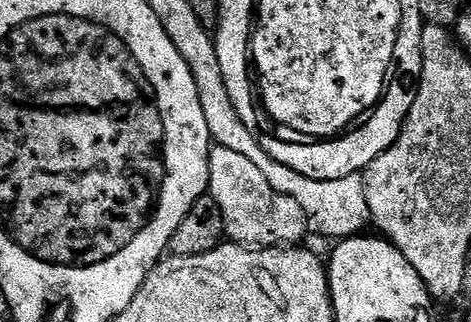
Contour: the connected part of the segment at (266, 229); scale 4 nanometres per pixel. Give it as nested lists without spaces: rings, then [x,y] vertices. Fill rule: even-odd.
[[[217,146],[209,156],[209,192],[215,202],[219,202],[219,210],[223,210],[226,237],[234,244],[244,244],[250,248],[279,248],[282,246],[297,246],[302,243],[305,232],[310,231],[309,219],[305,217],[303,206],[295,202],[287,194],[275,190],[271,182],[251,162],[251,158],[243,158],[243,154],[235,154],[235,150]]]

